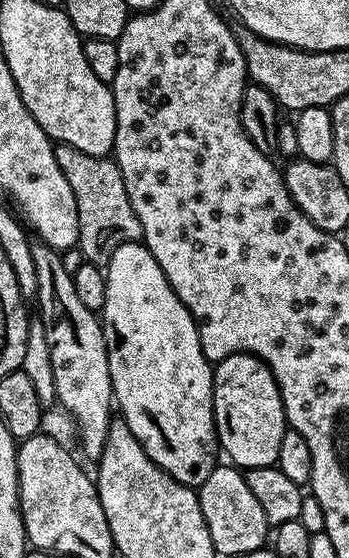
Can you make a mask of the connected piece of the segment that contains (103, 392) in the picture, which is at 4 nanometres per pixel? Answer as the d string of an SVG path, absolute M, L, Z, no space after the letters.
M34 242L32 262L36 262L37 315L47 332L57 403L74 419L74 428L78 431L77 451L82 451L90 462L96 462L104 450L104 438L108 438L110 408L112 412L115 407L102 321L99 313L88 310L88 306L80 302L71 269L59 249Z

